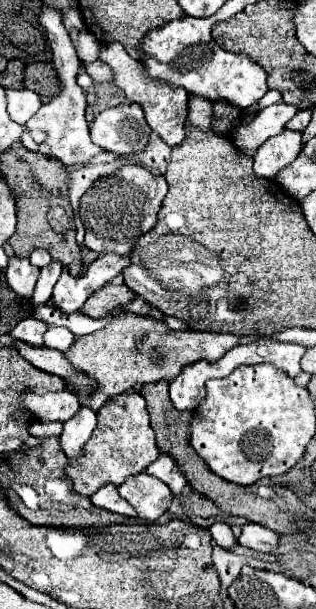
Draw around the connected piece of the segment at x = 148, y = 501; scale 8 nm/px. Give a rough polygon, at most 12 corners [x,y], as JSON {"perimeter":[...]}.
{"perimeter":[[147,473],[117,489],[137,515],[157,521],[173,499],[169,487]]}

